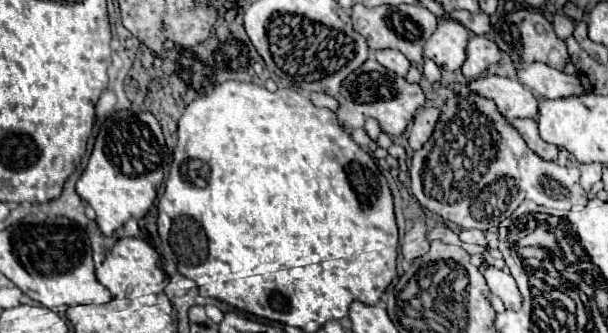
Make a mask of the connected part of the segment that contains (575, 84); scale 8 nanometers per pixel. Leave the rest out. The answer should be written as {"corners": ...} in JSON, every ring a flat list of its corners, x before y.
{"corners":[[532,62,516,68,516,76,538,96,568,98,584,94,584,90,580,90,580,80,576,76,568,76,562,70,556,70,542,62]]}

